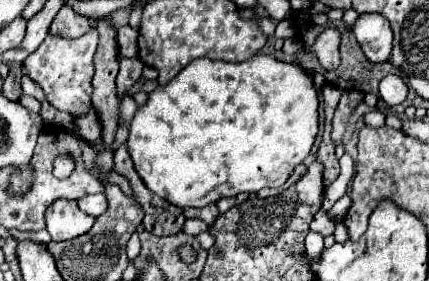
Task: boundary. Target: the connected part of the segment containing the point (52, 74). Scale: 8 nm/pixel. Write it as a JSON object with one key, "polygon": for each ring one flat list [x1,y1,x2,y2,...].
{"polygon":[[91,28,87,34,67,40,67,38,57,38,57,36,47,36,45,42,23,62,27,76,37,82,47,100,69,114,87,114,91,106,91,78,93,78,93,54,97,50,97,40,99,34,95,28]]}

